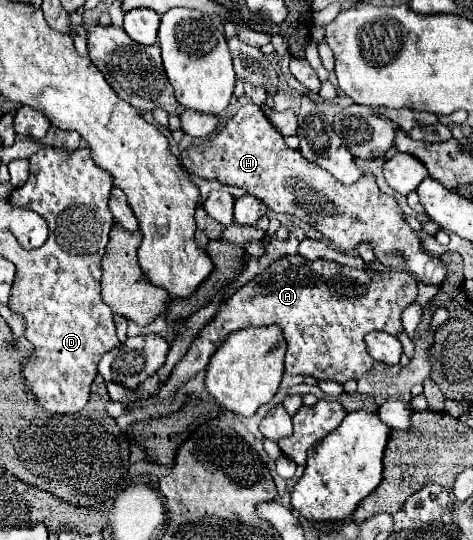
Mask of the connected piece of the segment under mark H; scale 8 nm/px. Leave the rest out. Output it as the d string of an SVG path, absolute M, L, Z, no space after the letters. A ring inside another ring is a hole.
M256 104L242 106L214 140L192 144L180 158L190 174L238 186L258 196L270 210L298 216L330 238L340 250L352 250L360 242L370 242L378 262L388 268L412 272L424 284L438 286L446 278L444 264L422 250L418 232L404 222L396 198L378 188L374 174L368 172L350 186L338 182L332 174L308 162L298 150L288 148Z

